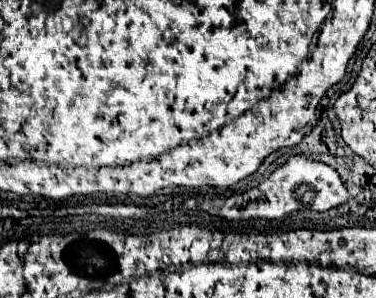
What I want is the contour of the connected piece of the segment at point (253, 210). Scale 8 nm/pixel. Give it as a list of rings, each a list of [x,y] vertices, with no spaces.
[[[291,156],[287,164],[277,168],[265,182],[261,182],[257,188],[251,188],[243,194],[235,194],[227,198],[231,206],[217,210],[219,216],[225,216],[227,220],[247,220],[247,218],[265,218],[265,220],[277,220],[283,218],[295,210],[317,210],[325,212],[335,206],[345,204],[349,198],[347,188],[343,186],[339,174],[321,162],[307,160],[303,156]]]

